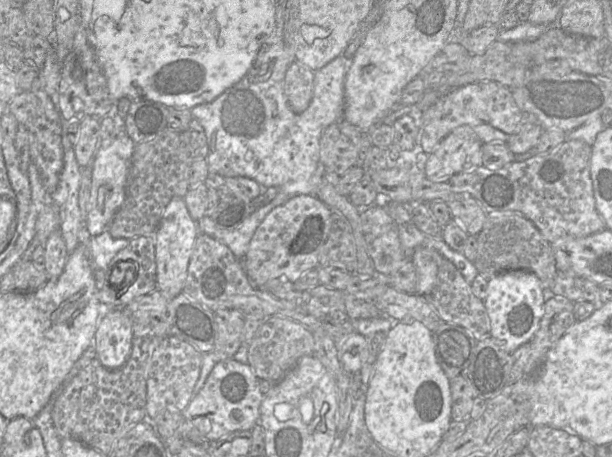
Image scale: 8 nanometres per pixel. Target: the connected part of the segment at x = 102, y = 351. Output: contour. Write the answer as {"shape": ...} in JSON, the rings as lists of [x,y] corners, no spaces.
{"shape":[[[104,309],[93,344],[100,363],[108,369],[120,368],[131,354],[132,339],[132,323],[123,309]]]}

